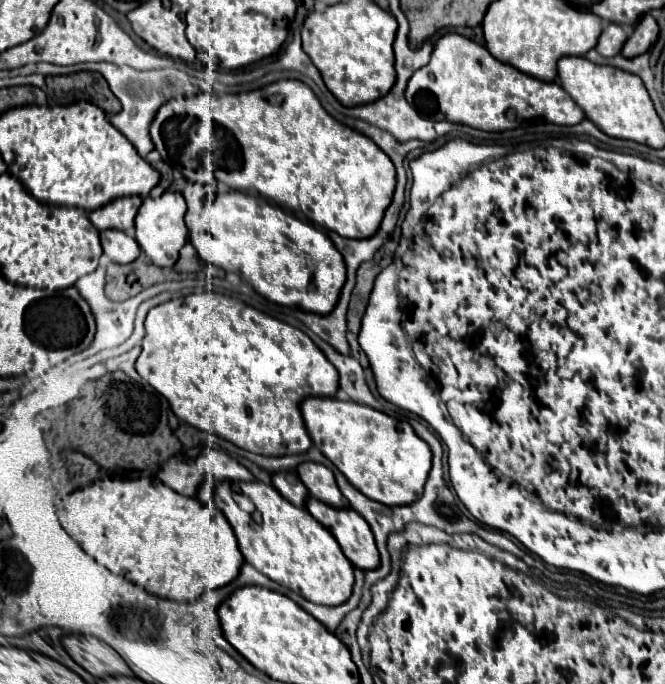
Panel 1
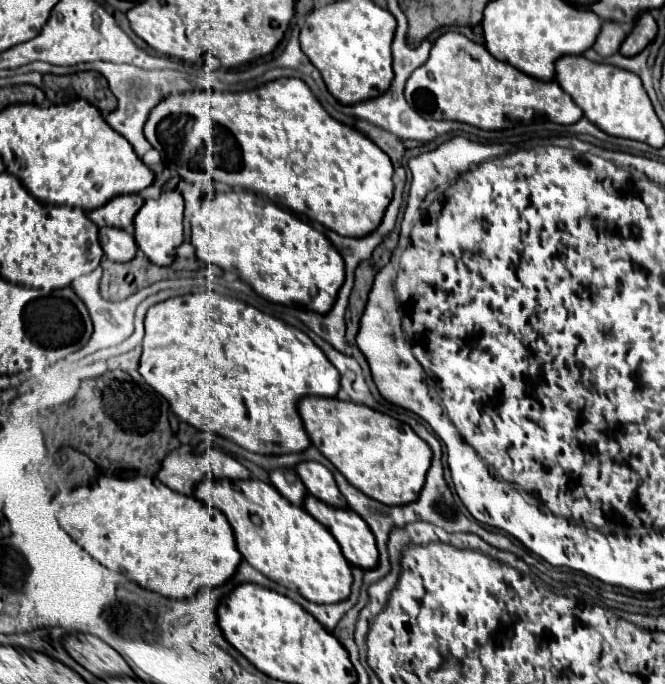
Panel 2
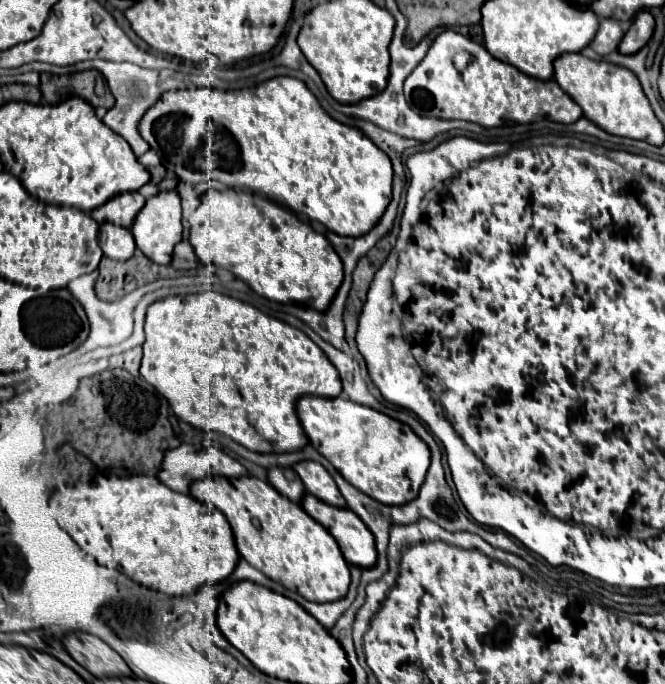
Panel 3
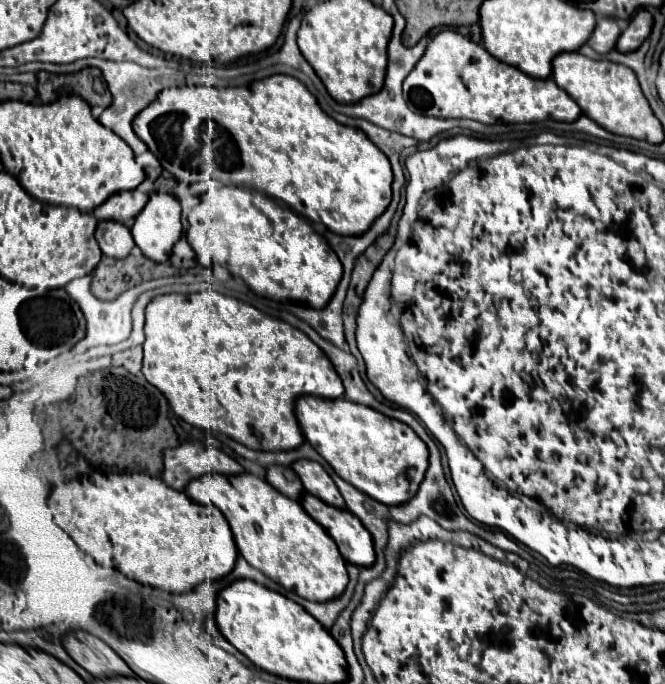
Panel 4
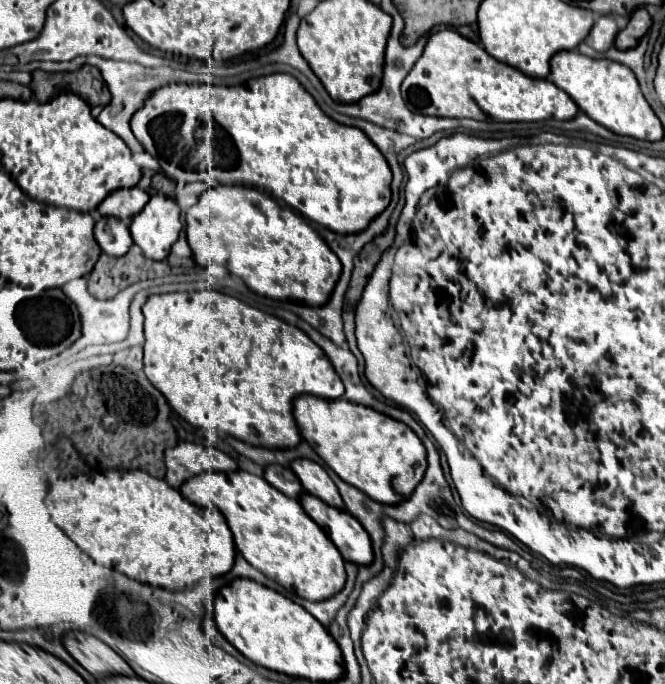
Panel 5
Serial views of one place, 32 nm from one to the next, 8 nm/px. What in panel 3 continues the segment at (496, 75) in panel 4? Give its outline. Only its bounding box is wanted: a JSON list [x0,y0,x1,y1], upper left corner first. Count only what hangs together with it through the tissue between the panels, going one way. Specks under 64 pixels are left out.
[404,30,582,128]

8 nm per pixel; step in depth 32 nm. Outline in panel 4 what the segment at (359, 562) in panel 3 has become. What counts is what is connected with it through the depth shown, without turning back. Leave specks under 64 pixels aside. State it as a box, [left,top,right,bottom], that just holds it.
[300,494,376,568]

